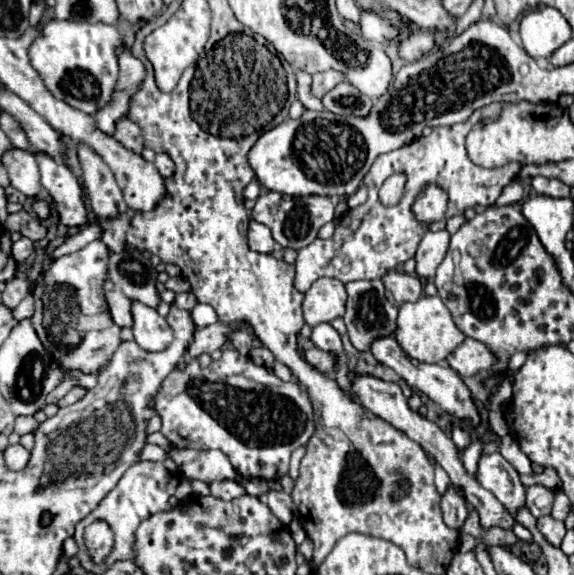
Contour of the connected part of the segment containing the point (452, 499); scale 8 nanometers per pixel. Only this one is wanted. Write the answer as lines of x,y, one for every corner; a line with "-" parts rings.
450,486
448,492
442,496
442,516
446,526
454,530
460,530
468,518
468,504
456,494
454,486

